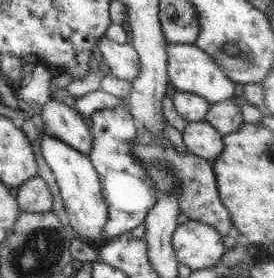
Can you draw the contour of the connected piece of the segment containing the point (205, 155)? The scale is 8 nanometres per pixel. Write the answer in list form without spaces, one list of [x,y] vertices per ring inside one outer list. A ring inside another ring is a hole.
[[[206,120],[188,123],[183,139],[187,152],[207,160],[212,166],[224,150],[223,135]]]

